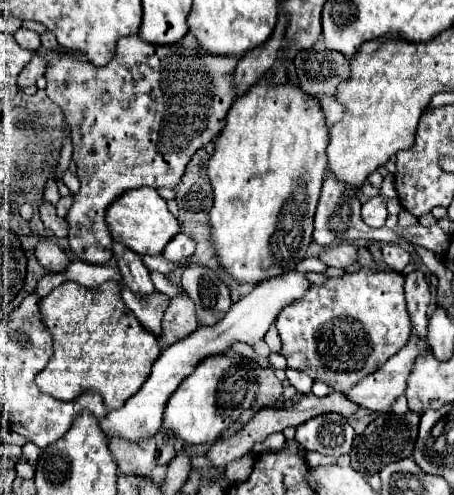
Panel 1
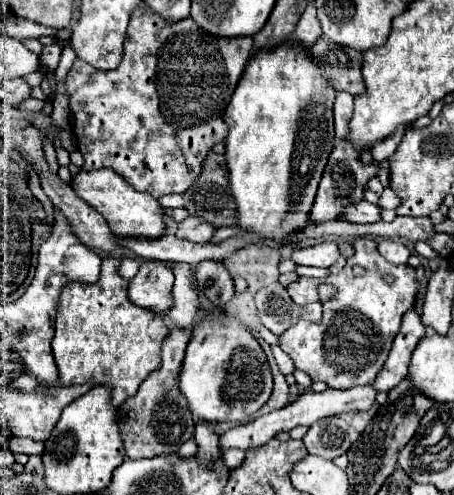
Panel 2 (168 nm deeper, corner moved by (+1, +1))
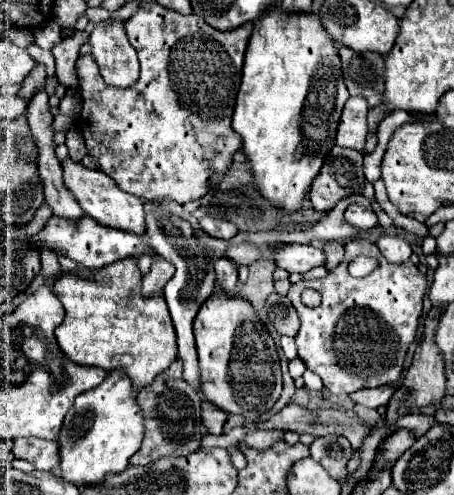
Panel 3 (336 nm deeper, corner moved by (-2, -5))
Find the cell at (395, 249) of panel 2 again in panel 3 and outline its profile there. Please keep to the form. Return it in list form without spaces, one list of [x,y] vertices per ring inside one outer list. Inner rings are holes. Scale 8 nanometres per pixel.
[[[384,234],[384,236],[380,236],[378,238],[378,248],[380,248],[380,252],[382,252],[382,256],[386,258],[386,260],[390,260],[390,262],[406,262],[408,258],[410,258],[410,254],[412,254],[412,250],[410,250],[410,244],[408,244],[408,240],[406,238],[402,238],[402,236],[398,236],[398,234]]]

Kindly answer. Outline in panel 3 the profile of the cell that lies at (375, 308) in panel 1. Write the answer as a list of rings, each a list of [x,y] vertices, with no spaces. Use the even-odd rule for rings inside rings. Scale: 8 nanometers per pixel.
[[[366,238],[346,242],[342,264],[320,280],[302,280],[290,286],[288,298],[300,314],[300,330],[296,334],[298,358],[308,370],[316,372],[324,388],[336,396],[348,396],[362,388],[378,388],[396,382],[402,376],[408,344],[416,336],[418,318],[426,290],[426,276],[412,264],[390,264],[380,258],[378,246]],[[356,256],[378,258],[378,268],[364,278],[352,278],[348,264]],[[304,288],[314,288],[322,294],[322,304],[308,308],[300,300]]]

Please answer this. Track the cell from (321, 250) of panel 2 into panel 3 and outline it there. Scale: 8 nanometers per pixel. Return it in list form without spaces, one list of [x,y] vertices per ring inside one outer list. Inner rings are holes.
[[[290,244],[284,248],[276,248],[272,256],[278,262],[278,268],[284,268],[288,272],[300,272],[300,274],[326,264],[326,254],[320,248],[314,248],[310,244],[306,246]]]

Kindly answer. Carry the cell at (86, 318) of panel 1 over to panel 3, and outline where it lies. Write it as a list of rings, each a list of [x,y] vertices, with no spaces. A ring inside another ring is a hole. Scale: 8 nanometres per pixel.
[[[132,258],[118,260],[118,262],[114,262],[114,264],[108,264],[108,266],[100,268],[92,280],[84,280],[84,278],[74,276],[74,274],[64,274],[64,276],[60,276],[60,278],[56,280],[56,284],[54,284],[54,292],[56,292],[56,296],[60,298],[62,306],[66,308],[64,322],[56,328],[56,340],[58,340],[58,346],[62,348],[62,352],[64,352],[64,354],[74,362],[74,364],[98,366],[98,368],[102,368],[104,372],[124,370],[136,388],[146,388],[146,386],[150,386],[150,384],[154,382],[154,378],[158,376],[158,372],[164,372],[164,370],[166,370],[166,368],[176,360],[176,332],[174,332],[174,326],[172,326],[170,314],[168,314],[168,308],[166,308],[166,302],[162,300],[162,296],[158,294],[158,296],[152,296],[152,298],[144,298],[144,296],[140,294],[140,290],[142,290],[142,274],[140,274],[140,270],[138,270],[138,266],[136,266],[136,262],[134,262]]]

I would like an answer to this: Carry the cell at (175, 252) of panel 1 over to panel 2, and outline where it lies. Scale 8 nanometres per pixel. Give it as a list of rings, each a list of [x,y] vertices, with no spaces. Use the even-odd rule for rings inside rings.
[[[189,216],[183,222],[179,222],[175,234],[177,234],[177,238],[185,238],[185,240],[191,240],[191,242],[205,244],[205,242],[209,242],[213,238],[215,226],[209,224],[209,222],[203,222],[203,220],[195,218],[195,216]]]

